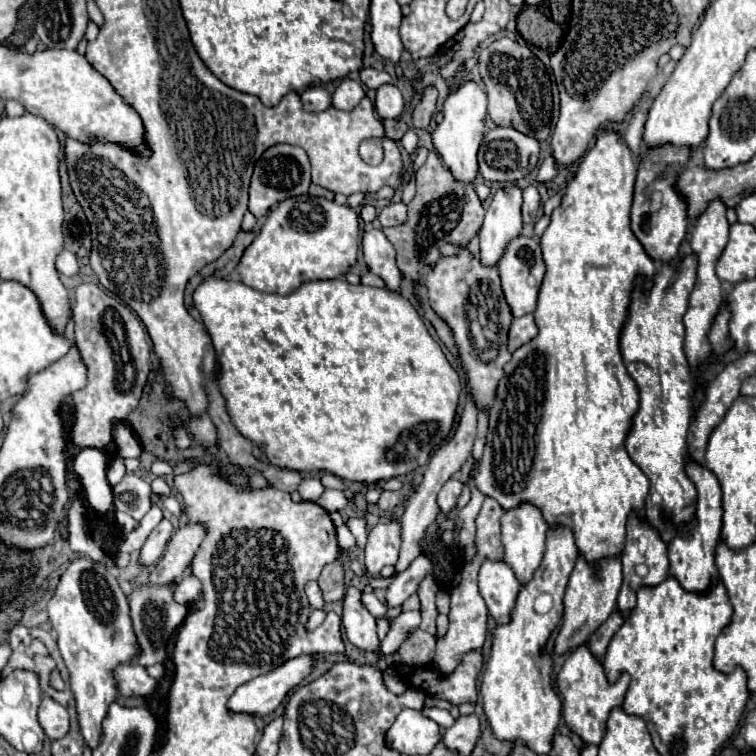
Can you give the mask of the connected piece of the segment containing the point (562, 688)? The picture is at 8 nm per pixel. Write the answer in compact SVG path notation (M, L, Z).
M587 645L577 647L575 651L571 651L571 655L567 657L567 661L563 663L561 671L557 673L555 679L557 691L563 697L563 719L565 725L581 737L583 743L587 745L599 745L605 737L605 729L607 729L607 719L611 715L611 711L615 707L623 705L625 699L625 691L629 687L629 675L623 673L617 683L609 683L603 671L603 665L589 653Z

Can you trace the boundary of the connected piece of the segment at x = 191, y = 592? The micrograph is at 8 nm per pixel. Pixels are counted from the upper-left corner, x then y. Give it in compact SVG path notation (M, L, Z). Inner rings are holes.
M187 575L179 581L175 601L181 605L195 605L201 599L201 581L195 575Z

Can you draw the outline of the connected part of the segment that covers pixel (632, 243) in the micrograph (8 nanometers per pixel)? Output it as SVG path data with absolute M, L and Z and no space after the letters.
M603 131L595 143L595 147L583 155L583 159L577 165L577 173L575 177L569 181L567 191L563 195L563 203L553 211L551 215L551 225L545 229L543 237L541 237L541 249L543 249L543 259L547 265L547 273L545 273L545 281L541 285L539 291L539 303L535 309L535 323L539 327L539 335L525 343L523 347L519 347L511 361L503 367L505 377L499 381L497 385L497 393L495 393L495 401L489 409L489 433L487 433L487 443L485 443L485 453L479 465L479 473L475 477L477 489L487 495L493 497L503 509L515 509L521 503L531 503L535 505L545 523L549 525L549 529L555 527L567 527L573 531L575 537L575 545L579 549L579 555L589 563L597 563L599 559L607 559L607 557L617 557L623 551L625 545L625 527L627 527L627 519L631 513L637 513L639 519L645 515L645 497L649 491L649 479L643 475L643 471L631 461L631 457L625 451L625 437L627 431L631 427L631 419L637 413L639 407L639 391L635 381L629 377L621 353L619 353L619 337L621 337L621 329L623 323L629 315L629 305L631 305L631 293L635 291L633 281L637 277L643 277L645 283L643 287L649 289L651 287L651 279L657 275L657 267L655 261L645 253L643 245L637 241L637 237L633 235L631 227L629 227L629 209L631 209L631 199L633 199L633 185L635 185L635 173L637 173L637 165L633 161L631 151L627 149L627 145L623 143L623 139L613 133L613 131Z

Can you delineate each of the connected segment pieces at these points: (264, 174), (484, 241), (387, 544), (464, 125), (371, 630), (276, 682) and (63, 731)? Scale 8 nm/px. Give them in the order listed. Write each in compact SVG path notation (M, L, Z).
M273 145L255 163L255 171L249 187L249 211L255 217L263 217L275 203L309 193L311 185L311 165L307 153L297 145Z
M503 187L495 193L493 203L485 213L483 227L479 231L481 265L497 265L511 239L521 235L521 201L523 199L519 187Z
M397 521L377 523L365 545L365 569L377 577L385 565L395 565L401 547L401 525Z
M473 81L459 85L457 93L451 93L445 99L443 113L445 113L445 119L431 133L433 147L435 147L437 155L443 159L443 163L447 165L447 169L453 173L455 181L473 185L473 181L477 179L477 173L479 173L477 151L483 141L483 125L485 125L485 117L487 117L487 97L485 97L483 87L479 87Z
M349 587L343 599L343 629L349 643L359 649L379 653L375 617L361 605L361 591Z
M301 655L301 657L295 657L295 659L289 659L287 663L279 665L277 669L273 669L271 673L265 673L265 675L257 675L253 677L251 681L243 683L227 701L227 709L233 711L233 713L245 713L245 715L255 715L255 717L265 717L269 713L273 713L281 703L283 699L287 697L287 693L301 683L301 679L305 675L309 675L313 667L313 659L309 655Z
M43 697L39 705L39 725L51 741L61 739L69 733L69 713L57 701Z

